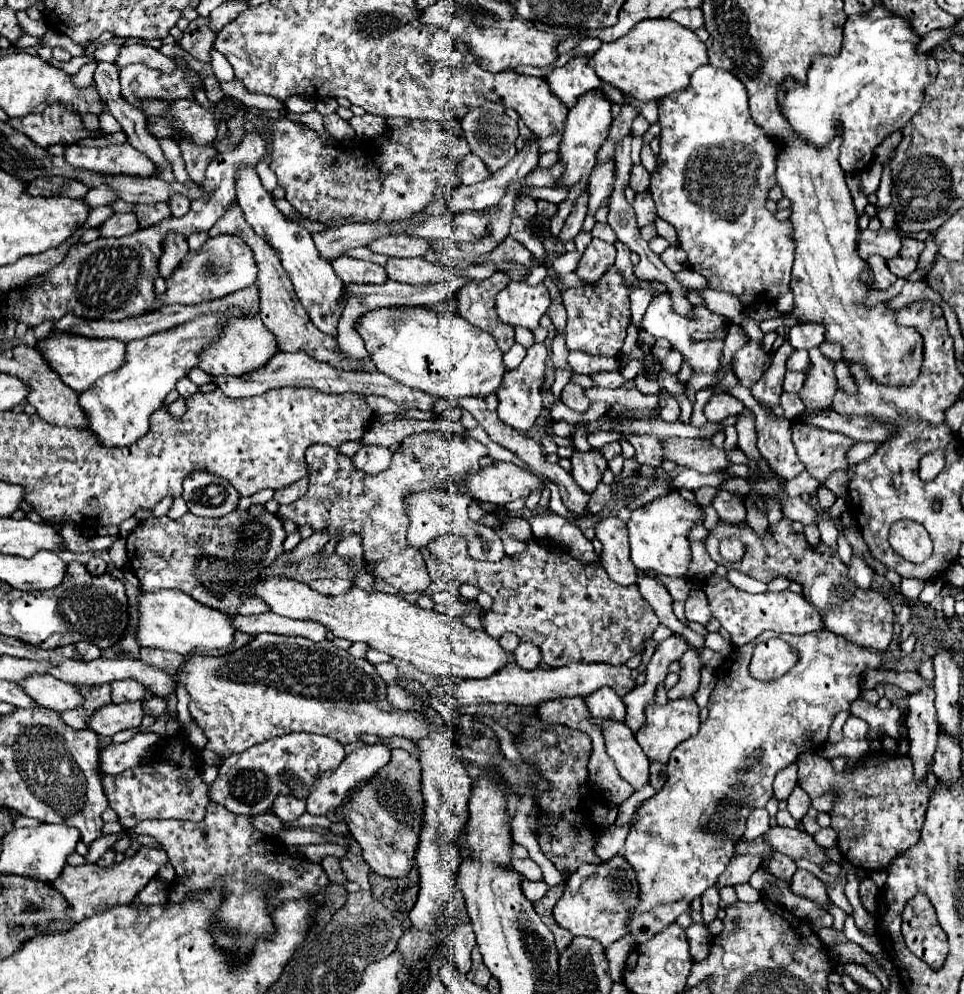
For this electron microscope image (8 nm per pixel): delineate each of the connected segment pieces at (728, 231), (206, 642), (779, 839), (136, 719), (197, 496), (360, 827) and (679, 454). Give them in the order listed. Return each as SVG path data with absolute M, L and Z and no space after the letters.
M705 64L701 68L697 68L691 76L689 82L689 90L677 92L677 94L669 94L661 104L659 104L659 122L661 122L661 152L659 158L663 162L661 168L657 168L651 174L651 184L649 184L649 192L655 200L657 206L657 216L665 222L669 222L671 226L675 226L681 248L687 252L689 256L689 268L699 272L701 276L707 278L711 288L729 292L733 296L739 298L739 302L743 306L753 306L753 304L761 304L761 302L773 302L779 294L789 292L789 282L791 282L791 266L793 266L793 228L789 220L777 220L771 212L767 212L765 202L769 200L769 190L777 184L775 180L775 166L777 166L777 154L779 154L779 146L781 142L773 136L769 136L761 126L757 126L753 122L753 118L749 116L749 104L747 104L749 96L745 86L741 84L739 78L735 78L733 74L729 74L727 70L715 68L711 64Z
M157 590L143 592L137 602L139 624L137 624L137 644L141 648L159 648L177 654L209 652L217 648L227 648L233 642L233 624L227 614L221 614L209 606L199 604L189 594L179 590Z
M771 826L769 834L763 834L769 846L773 846L777 852L789 856L789 858L809 858L815 864L829 862L829 858L821 852L821 848L813 842L811 834L797 832L795 828L781 828Z
M125 702L125 704L107 704L89 716L87 728L101 736L113 736L121 730L137 728L143 718L141 702Z
M193 472L183 482L183 500L189 506L189 512L205 518L221 518L233 512L239 504L237 490L209 472Z
M401 748L393 750L391 760L377 770L367 784L349 796L349 800L343 804L343 810L349 832L359 842L363 858L375 874L387 878L401 878L409 874L423 822L421 766L415 756Z
M667 438L665 458L673 458L679 466L697 470L701 474L721 472L731 466L723 448L715 448L711 440L699 438Z

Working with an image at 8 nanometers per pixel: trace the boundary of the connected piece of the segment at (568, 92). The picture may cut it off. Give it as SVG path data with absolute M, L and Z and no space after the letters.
M575 56L563 68L555 68L547 80L553 96L557 96L569 110L577 104L579 96L601 90L601 80L589 66L589 56Z

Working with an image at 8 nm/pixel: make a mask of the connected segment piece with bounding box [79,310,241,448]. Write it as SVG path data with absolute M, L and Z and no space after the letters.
M229 310L227 314L197 316L191 322L145 336L127 344L125 364L113 374L99 378L89 390L79 394L79 406L87 416L87 430L103 442L103 446L129 446L149 430L149 418L155 410L163 406L165 396L175 390L175 382L199 364L199 352L219 336L221 326L227 318L241 316L239 310Z

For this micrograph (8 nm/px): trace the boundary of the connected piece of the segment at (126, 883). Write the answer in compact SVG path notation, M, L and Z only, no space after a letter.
M141 846L135 856L125 858L123 862L115 866L101 868L97 864L83 864L83 866L65 866L65 870L59 874L59 878L53 882L53 888L59 890L67 902L71 904L71 910L67 912L73 922L81 922L93 914L97 914L101 908L117 906L117 904L127 904L133 902L137 892L149 884L149 880L157 874L161 866L165 866L167 854L161 848L153 846Z

